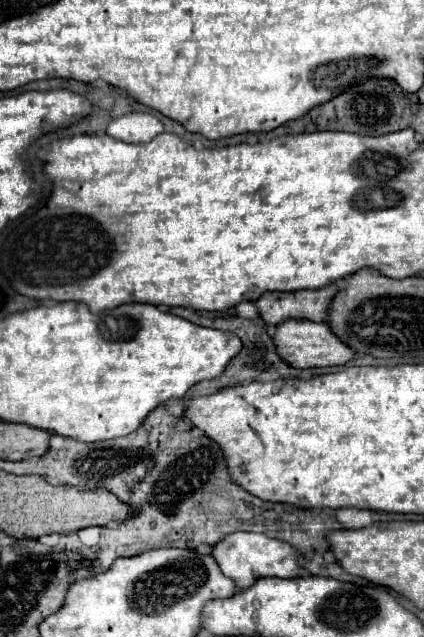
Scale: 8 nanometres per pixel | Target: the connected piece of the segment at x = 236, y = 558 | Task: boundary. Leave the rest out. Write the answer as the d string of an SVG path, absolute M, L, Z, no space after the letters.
M244 531L230 533L212 547L212 557L216 557L216 563L220 565L222 573L226 577L232 577L232 581L236 581L238 589L248 589L250 585L254 585L254 581L262 577L286 577L286 579L296 577L296 571L300 567L298 563L300 555L292 545L264 537L262 533L244 533Z

